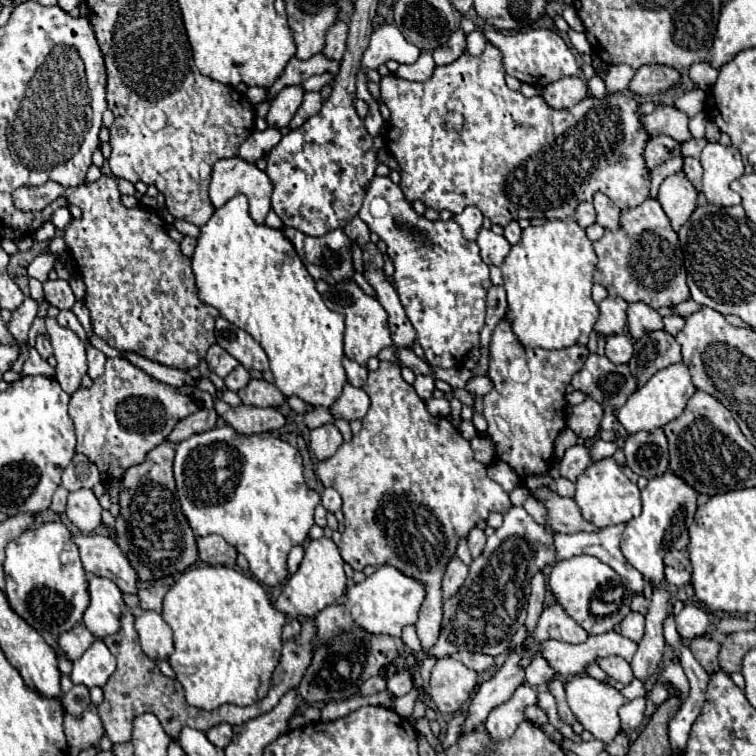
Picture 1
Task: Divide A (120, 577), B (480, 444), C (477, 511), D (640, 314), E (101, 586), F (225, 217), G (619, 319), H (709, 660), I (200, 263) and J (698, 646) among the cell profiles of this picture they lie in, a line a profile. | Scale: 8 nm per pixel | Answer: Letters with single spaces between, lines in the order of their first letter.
A
B
C
D
E
F I
G
H J

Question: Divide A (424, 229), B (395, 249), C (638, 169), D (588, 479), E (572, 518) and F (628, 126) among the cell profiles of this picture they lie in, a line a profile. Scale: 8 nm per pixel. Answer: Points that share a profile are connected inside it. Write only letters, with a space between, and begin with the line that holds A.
A B
C F
D
E

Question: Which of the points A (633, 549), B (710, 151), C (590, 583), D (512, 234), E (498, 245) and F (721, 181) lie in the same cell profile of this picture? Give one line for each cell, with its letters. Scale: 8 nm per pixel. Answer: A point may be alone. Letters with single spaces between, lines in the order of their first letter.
A
B F
C
D
E

